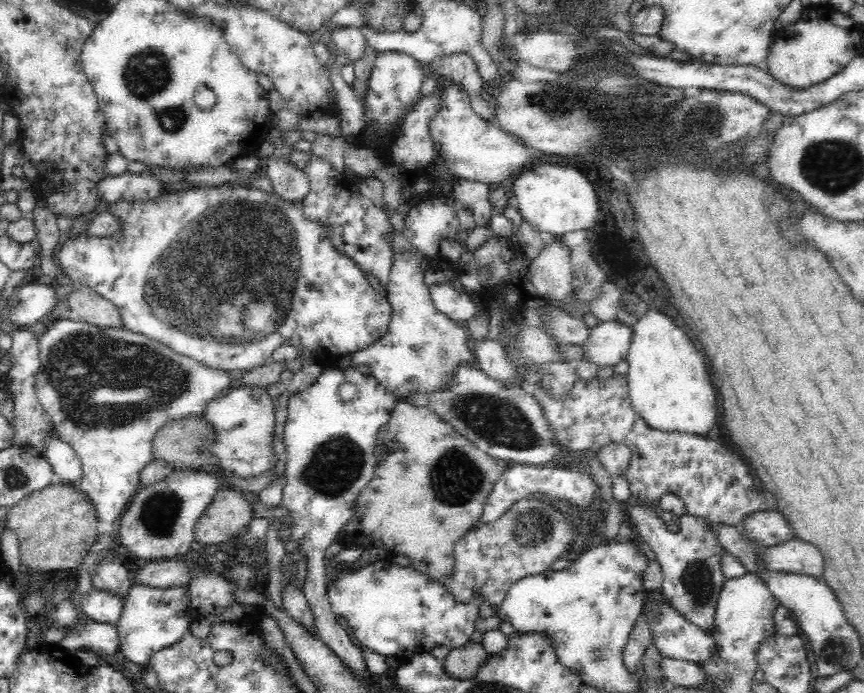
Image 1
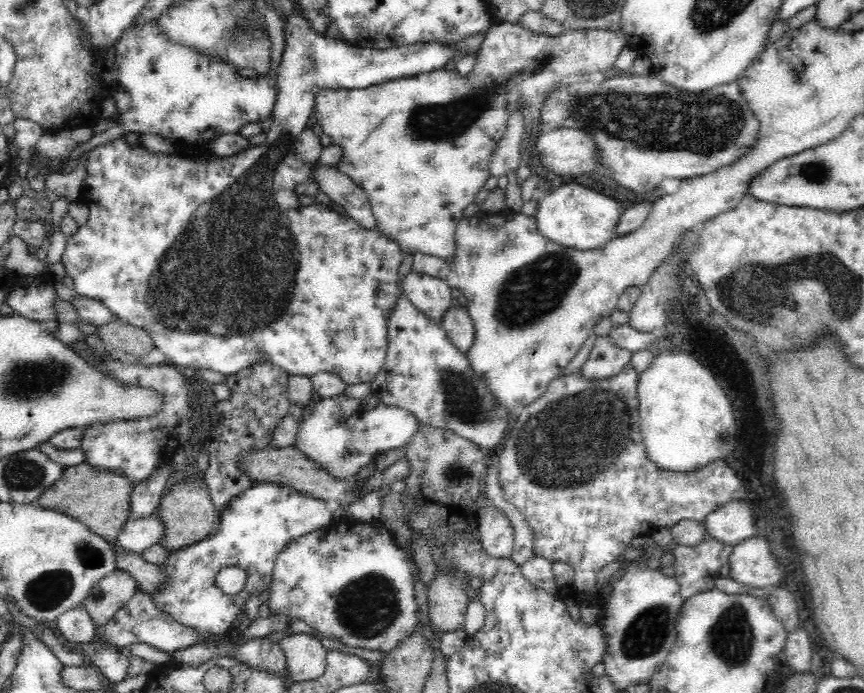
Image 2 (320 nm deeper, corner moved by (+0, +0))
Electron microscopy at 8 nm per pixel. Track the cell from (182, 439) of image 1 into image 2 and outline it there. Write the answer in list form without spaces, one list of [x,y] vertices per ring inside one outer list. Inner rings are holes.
[[[295,446],[283,449],[266,447],[255,453],[244,453],[238,459],[239,470],[242,470],[243,474],[248,474],[254,483],[281,484],[283,487],[295,488],[295,491],[302,493],[303,496],[316,498],[332,505],[348,506],[362,500],[368,494],[363,484],[371,477],[371,472],[350,479],[334,479]]]

